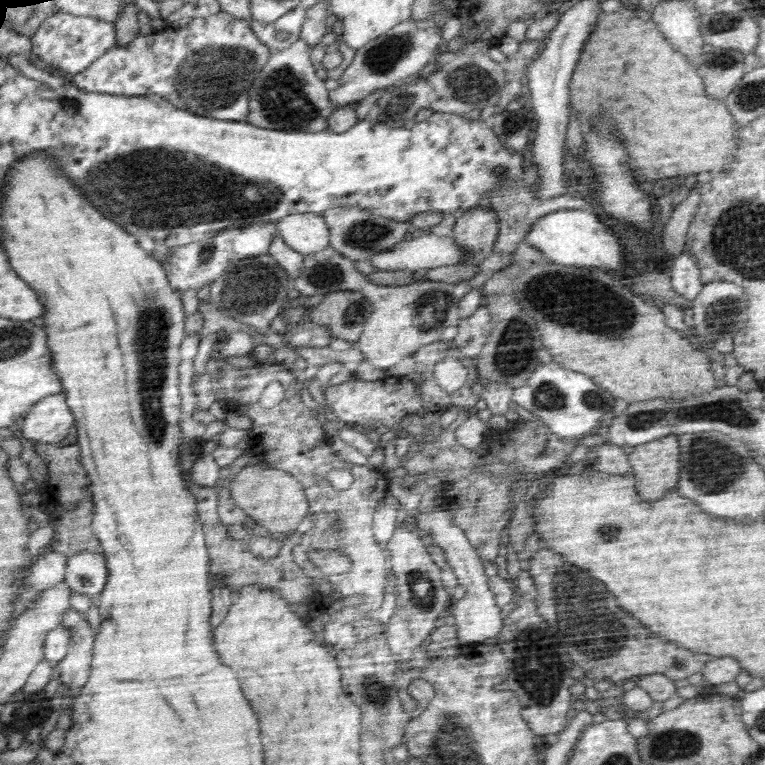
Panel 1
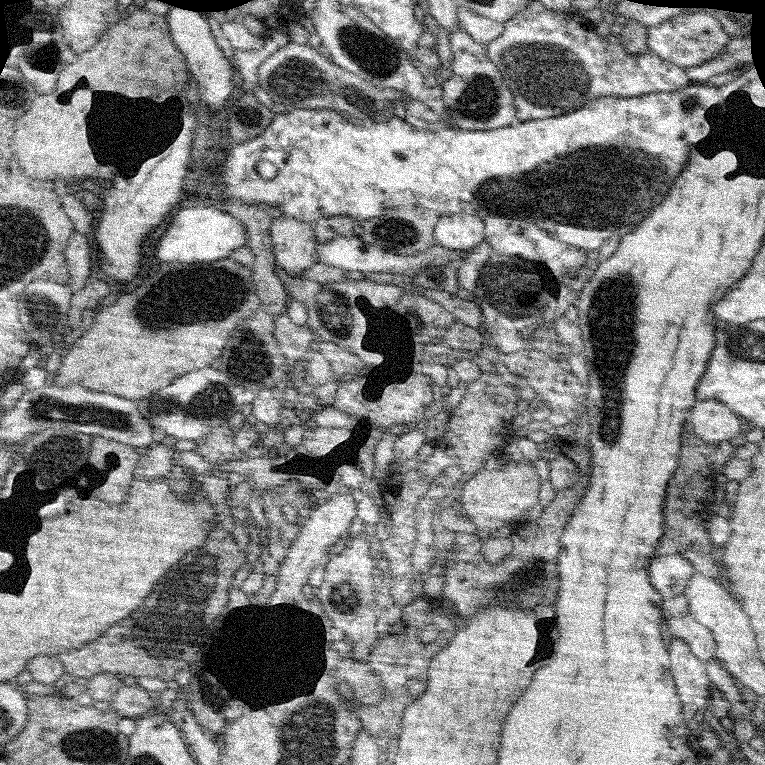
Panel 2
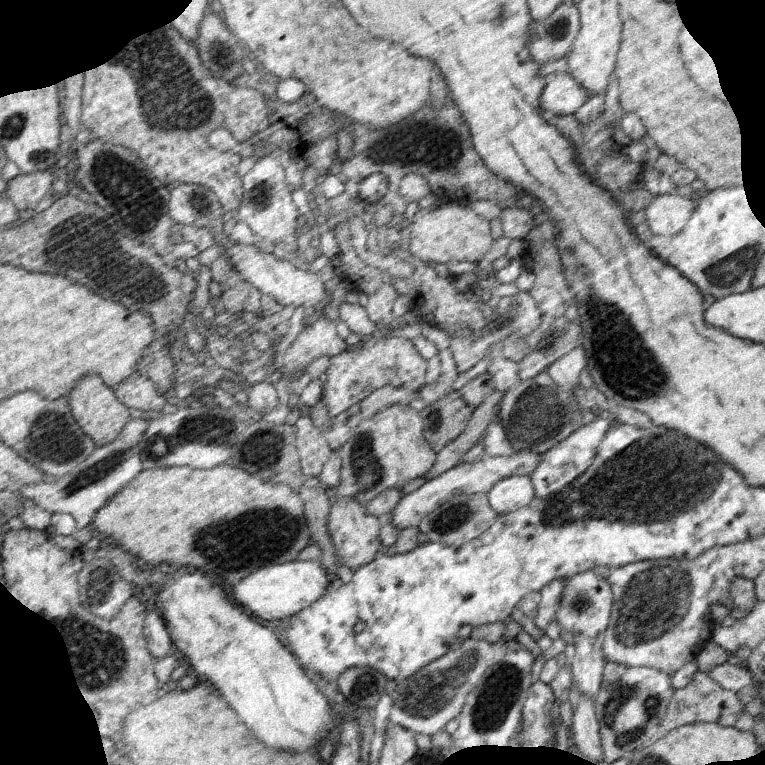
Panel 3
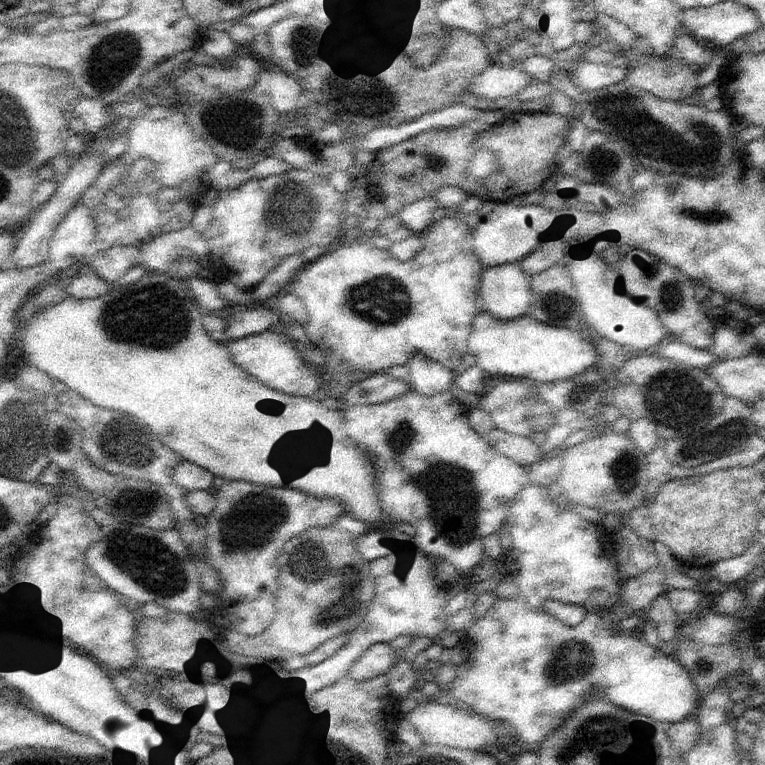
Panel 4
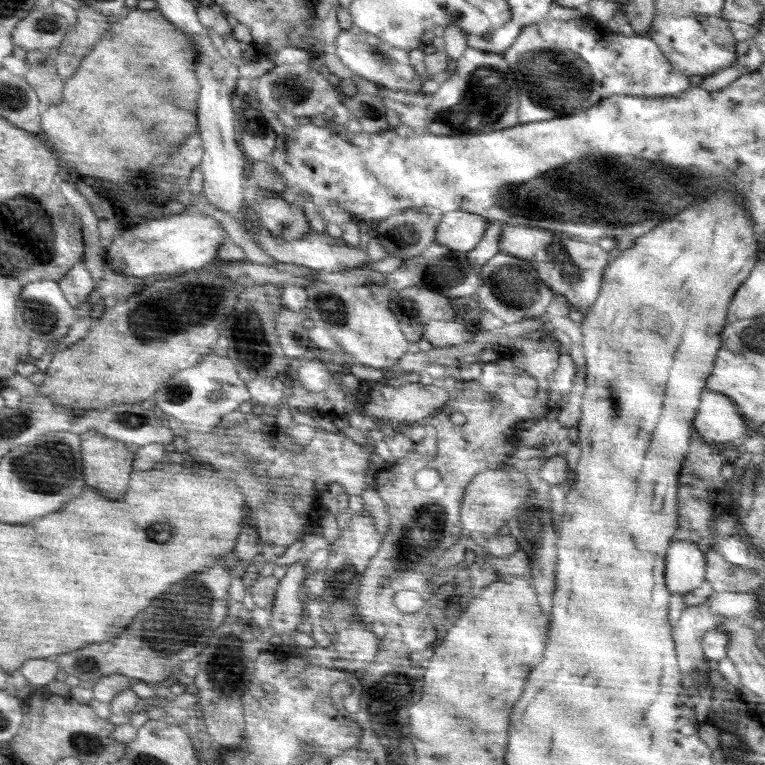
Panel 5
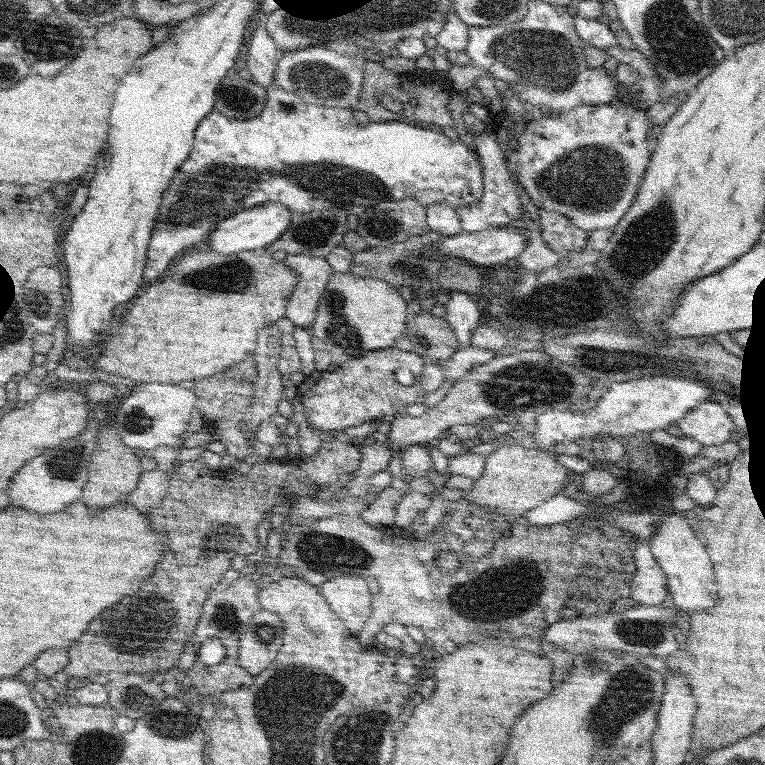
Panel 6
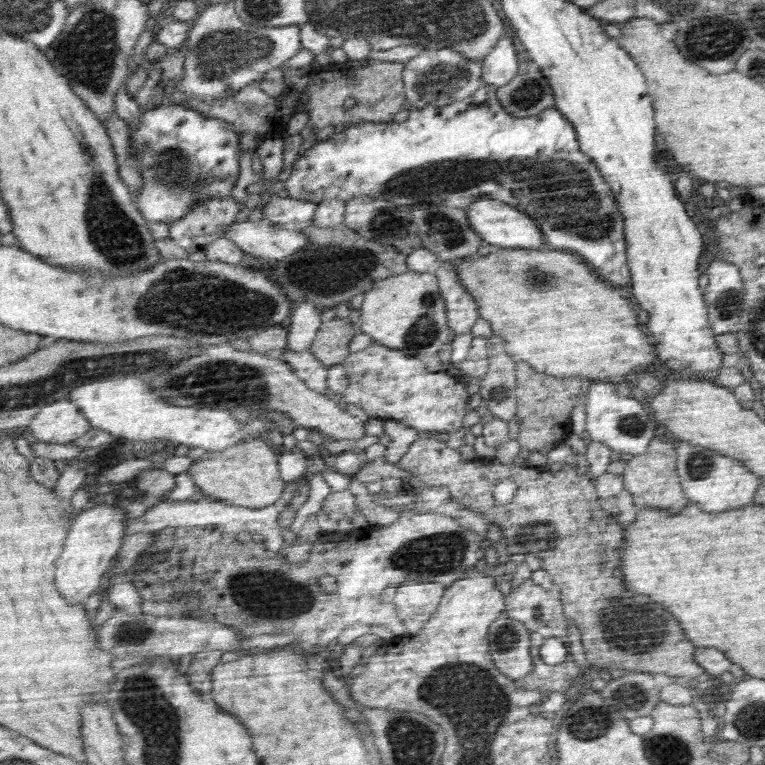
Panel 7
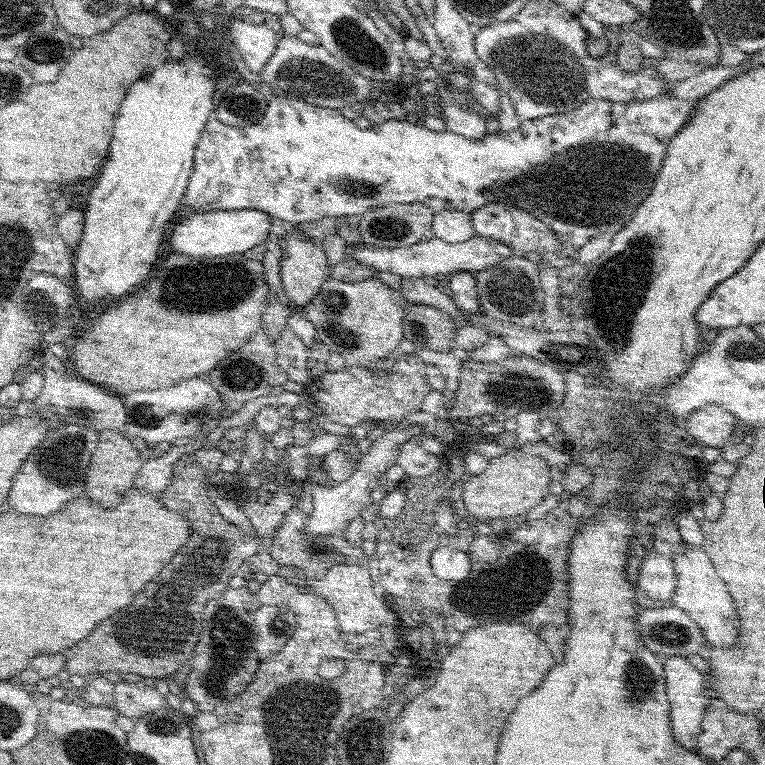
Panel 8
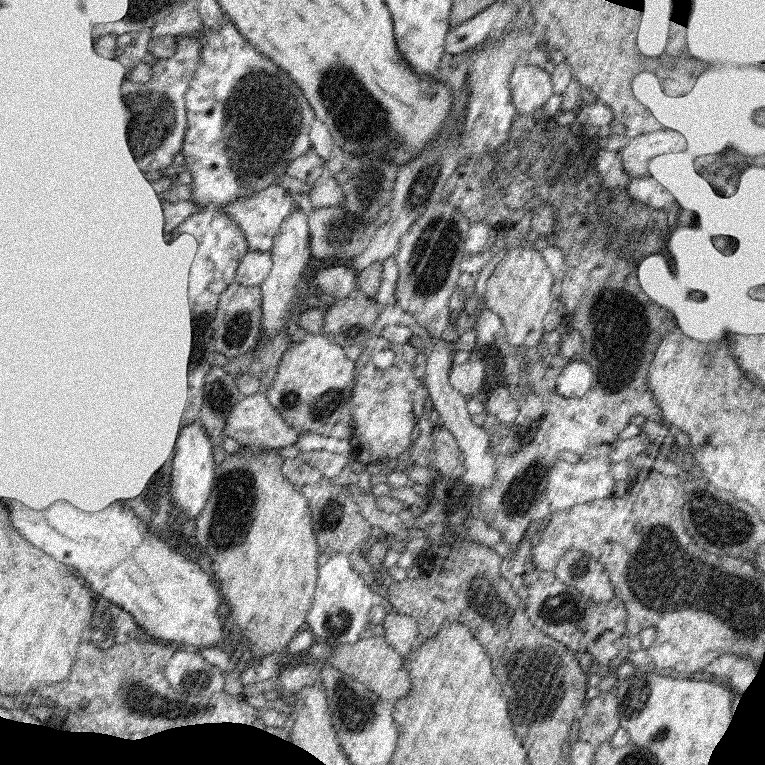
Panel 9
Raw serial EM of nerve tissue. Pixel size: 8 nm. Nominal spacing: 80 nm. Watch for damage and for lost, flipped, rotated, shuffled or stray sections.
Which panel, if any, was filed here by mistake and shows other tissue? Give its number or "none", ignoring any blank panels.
4

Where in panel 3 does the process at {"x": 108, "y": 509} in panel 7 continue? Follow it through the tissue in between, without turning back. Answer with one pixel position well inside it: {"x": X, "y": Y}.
{"x": 591, "y": 62}

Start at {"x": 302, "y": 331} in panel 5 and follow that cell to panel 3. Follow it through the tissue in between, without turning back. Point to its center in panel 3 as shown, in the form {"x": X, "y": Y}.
{"x": 314, "y": 449}

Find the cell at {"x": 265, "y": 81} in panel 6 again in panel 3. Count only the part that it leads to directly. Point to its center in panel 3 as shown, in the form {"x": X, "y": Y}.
{"x": 401, "y": 745}

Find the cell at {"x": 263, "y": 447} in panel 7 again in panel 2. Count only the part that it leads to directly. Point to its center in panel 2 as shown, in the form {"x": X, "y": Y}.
{"x": 492, "y": 499}

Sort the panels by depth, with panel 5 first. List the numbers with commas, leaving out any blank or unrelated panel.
5, 1, 2, 3, 8, 9, 6, 7

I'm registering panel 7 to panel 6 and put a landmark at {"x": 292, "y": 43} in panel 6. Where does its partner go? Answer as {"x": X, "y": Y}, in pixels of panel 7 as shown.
{"x": 472, "y": 43}

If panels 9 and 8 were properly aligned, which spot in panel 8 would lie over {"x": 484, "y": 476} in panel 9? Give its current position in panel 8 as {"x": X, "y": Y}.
{"x": 327, "y": 509}

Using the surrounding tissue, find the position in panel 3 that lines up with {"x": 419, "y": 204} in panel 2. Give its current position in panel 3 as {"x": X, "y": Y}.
{"x": 486, "y": 532}

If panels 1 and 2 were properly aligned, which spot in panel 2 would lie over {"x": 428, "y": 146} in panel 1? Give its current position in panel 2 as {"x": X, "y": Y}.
{"x": 336, "y": 146}

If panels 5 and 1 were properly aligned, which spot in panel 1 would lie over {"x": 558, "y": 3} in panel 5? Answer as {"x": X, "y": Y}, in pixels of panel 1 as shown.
{"x": 206, "y": 3}

